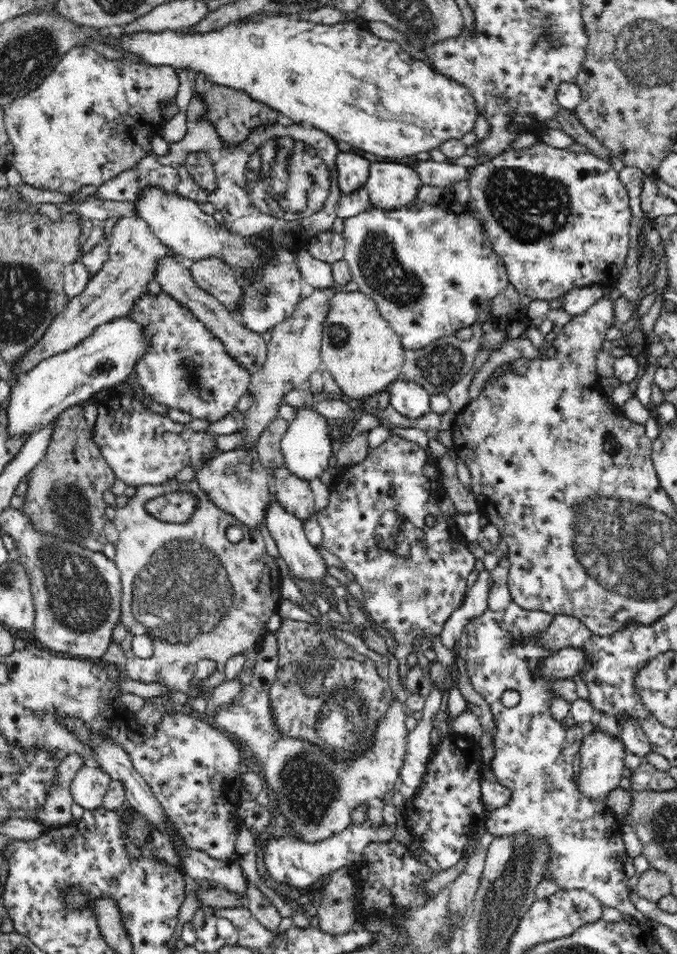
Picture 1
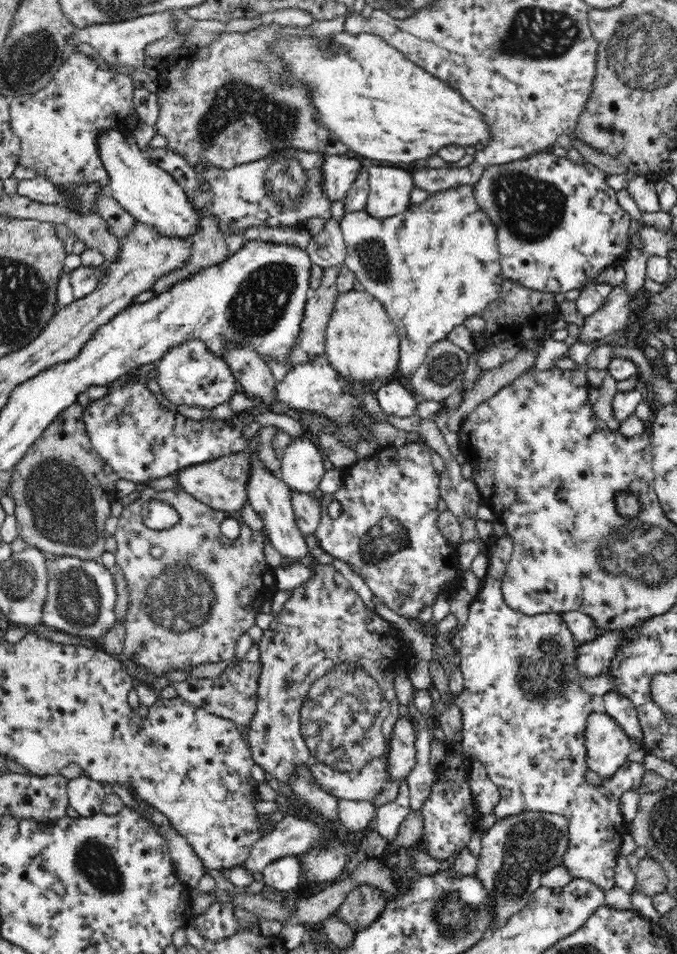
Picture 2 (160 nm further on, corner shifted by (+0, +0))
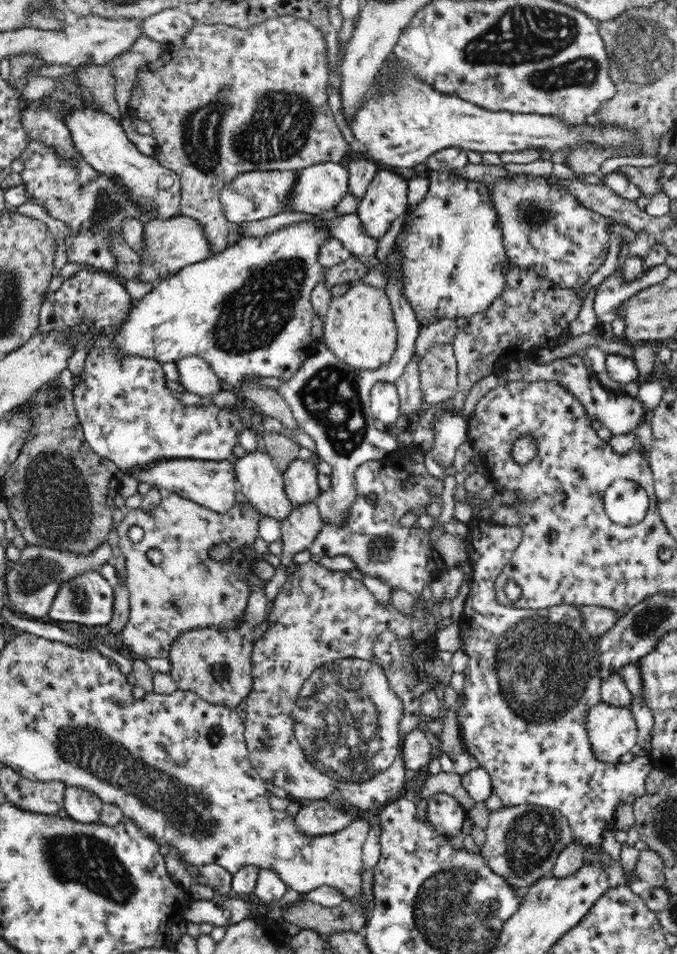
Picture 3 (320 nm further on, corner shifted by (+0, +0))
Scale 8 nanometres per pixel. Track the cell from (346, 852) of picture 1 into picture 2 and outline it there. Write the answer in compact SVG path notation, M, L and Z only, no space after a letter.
M285 856L273 860L261 874L264 886L271 887L282 893L300 886L301 867L298 859L292 856Z

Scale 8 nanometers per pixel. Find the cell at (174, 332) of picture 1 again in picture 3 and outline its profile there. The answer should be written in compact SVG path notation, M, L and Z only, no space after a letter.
M185 356L175 363L179 372L180 384L190 394L197 394L201 401L208 401L224 388L212 367L202 357Z

